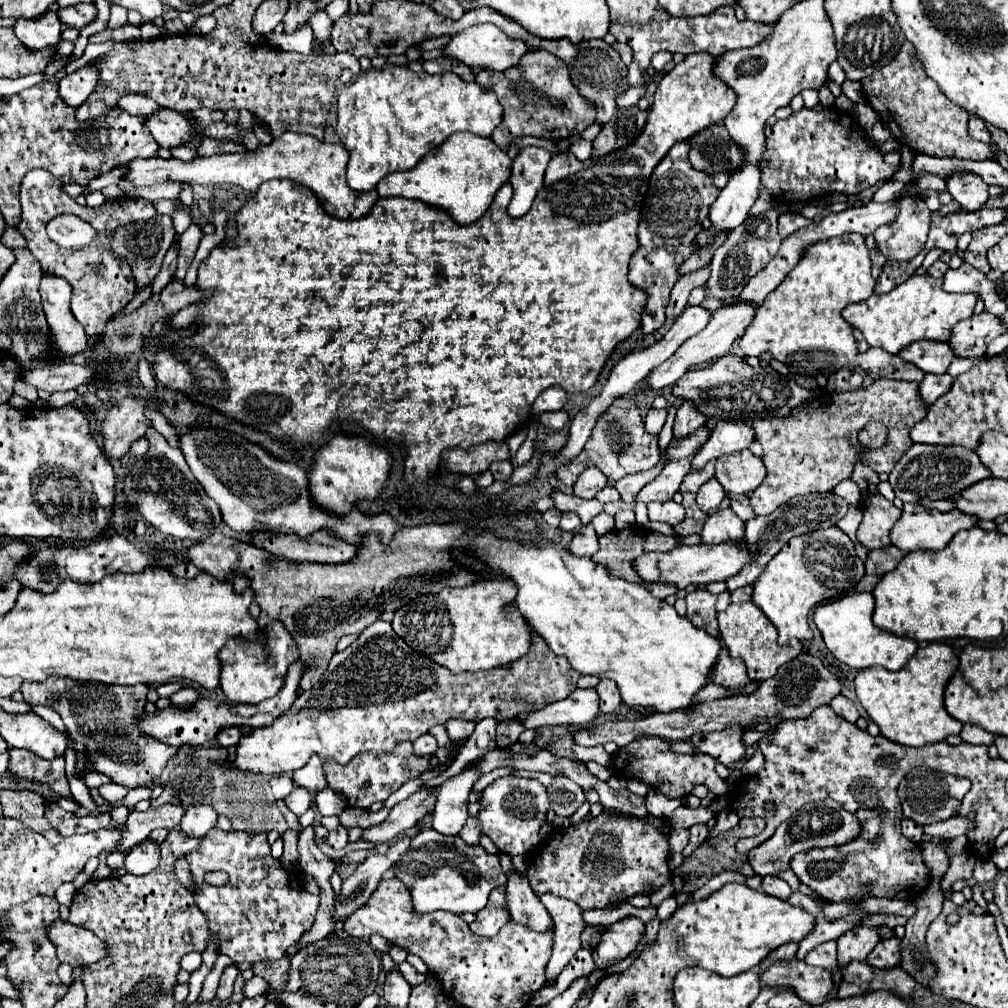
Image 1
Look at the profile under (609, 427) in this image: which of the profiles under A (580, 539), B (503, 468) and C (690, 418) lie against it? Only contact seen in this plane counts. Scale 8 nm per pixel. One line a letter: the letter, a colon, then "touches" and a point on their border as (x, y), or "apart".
A: apart
B: apart
C: apart

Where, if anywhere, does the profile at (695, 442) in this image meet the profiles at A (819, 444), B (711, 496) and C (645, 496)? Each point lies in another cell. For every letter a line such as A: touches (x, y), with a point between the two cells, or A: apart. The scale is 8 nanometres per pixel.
A: apart
B: apart
C: touches (680, 459)

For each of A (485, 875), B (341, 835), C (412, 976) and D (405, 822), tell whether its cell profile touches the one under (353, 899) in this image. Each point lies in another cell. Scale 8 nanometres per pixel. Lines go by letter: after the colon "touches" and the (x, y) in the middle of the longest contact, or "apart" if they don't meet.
A: touches (404, 851)
B: apart
C: apart
D: touches (397, 837)

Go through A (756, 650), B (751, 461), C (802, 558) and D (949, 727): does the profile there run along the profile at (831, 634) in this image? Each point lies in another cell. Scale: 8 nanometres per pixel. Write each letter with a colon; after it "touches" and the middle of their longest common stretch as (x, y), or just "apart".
A: apart
B: apart
C: touches (827, 599)
D: touches (890, 669)

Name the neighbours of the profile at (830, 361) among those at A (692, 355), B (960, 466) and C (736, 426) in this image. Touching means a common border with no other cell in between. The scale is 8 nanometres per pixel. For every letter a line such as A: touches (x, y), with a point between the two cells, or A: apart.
A: touches (750, 323)
B: apart
C: apart

